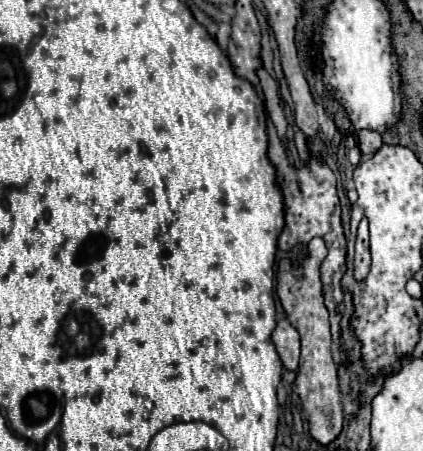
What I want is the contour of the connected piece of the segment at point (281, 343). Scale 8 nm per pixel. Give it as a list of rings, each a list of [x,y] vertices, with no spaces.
[[[279,320],[277,328],[273,330],[273,342],[277,348],[277,354],[281,356],[287,370],[297,370],[299,366],[299,334],[289,324],[289,320]]]

